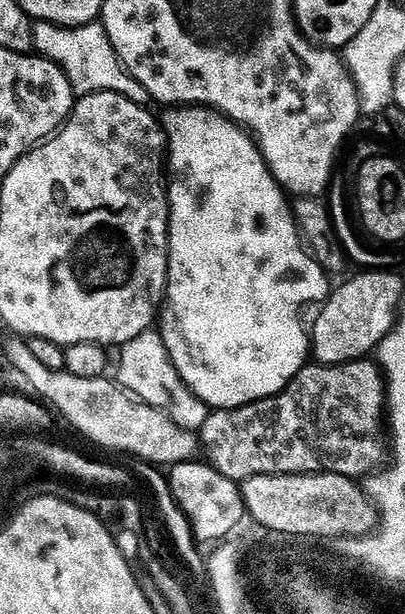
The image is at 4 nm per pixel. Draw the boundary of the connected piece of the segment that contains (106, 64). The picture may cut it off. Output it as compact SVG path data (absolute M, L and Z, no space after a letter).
M99 22L83 26L59 27L46 23L35 32L35 50L40 57L52 60L68 78L76 95L89 95L97 91L111 91L127 96L133 103L146 105L148 92L129 74L111 46L105 27Z

